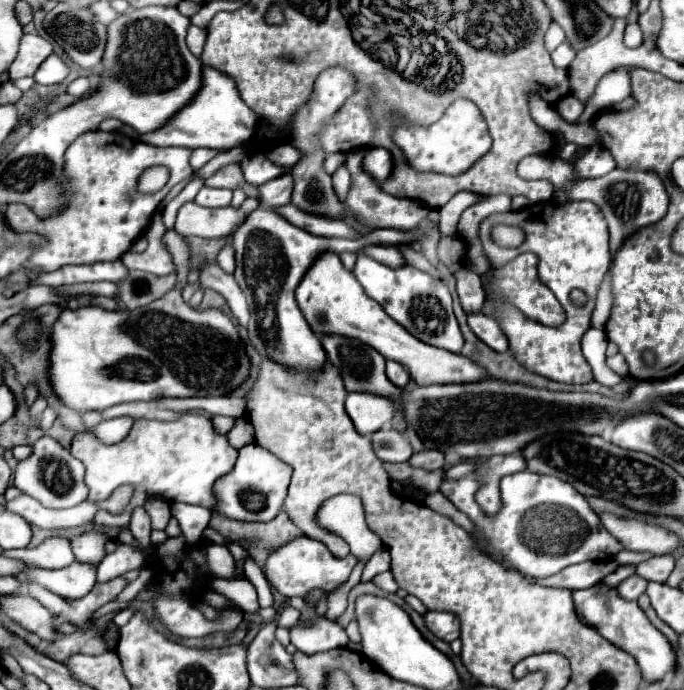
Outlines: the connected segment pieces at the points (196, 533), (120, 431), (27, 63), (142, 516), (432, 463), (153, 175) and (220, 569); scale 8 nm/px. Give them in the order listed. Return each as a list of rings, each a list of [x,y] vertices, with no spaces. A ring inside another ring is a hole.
[[[173,502],[170,509],[172,517],[177,518],[177,522],[187,538],[187,544],[197,544],[201,540],[201,532],[209,524],[211,510],[180,502]]]
[[[127,416],[113,418],[113,420],[103,420],[101,424],[97,424],[93,428],[93,434],[105,444],[115,444],[115,442],[121,442],[129,434],[131,424],[133,424],[133,420],[127,418]]]
[[[25,34],[19,44],[19,54],[9,68],[9,78],[17,80],[17,78],[33,76],[37,72],[37,68],[41,66],[41,62],[51,52],[53,52],[51,42],[47,42],[39,34]]]
[[[137,508],[137,510],[133,512],[133,518],[131,518],[131,524],[129,524],[129,530],[131,530],[131,534],[135,536],[135,540],[139,542],[139,546],[141,546],[143,550],[151,546],[151,520],[143,508]]]
[[[425,448],[421,452],[415,452],[409,458],[409,464],[413,468],[423,468],[423,470],[441,470],[445,466],[445,454],[439,450]]]
[[[149,168],[141,180],[139,180],[139,190],[141,192],[157,192],[161,186],[167,182],[167,168]]]
[[[207,544],[207,548],[205,548],[205,564],[207,564],[207,570],[217,578],[225,578],[225,580],[245,578],[245,576],[237,574],[235,560],[233,560],[231,552],[227,550],[227,546]]]

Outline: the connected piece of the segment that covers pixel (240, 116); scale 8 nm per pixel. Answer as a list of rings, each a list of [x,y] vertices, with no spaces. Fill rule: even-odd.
[[[215,68],[203,70],[203,88],[199,94],[171,120],[171,124],[163,126],[157,132],[141,136],[143,142],[155,144],[155,146],[185,146],[185,148],[217,148],[227,150],[235,146],[243,146],[257,124],[255,112],[249,110],[249,106],[239,98],[237,90],[233,88],[233,82],[217,72]]]

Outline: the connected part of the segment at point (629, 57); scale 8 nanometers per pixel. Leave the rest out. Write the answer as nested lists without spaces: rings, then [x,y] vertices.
[[[619,18],[617,24],[615,24],[613,30],[611,30],[611,36],[605,36],[603,40],[595,42],[595,44],[591,44],[591,46],[587,46],[587,48],[581,48],[581,50],[577,52],[575,60],[573,60],[571,66],[569,66],[571,94],[573,94],[577,100],[587,102],[587,100],[593,96],[593,92],[595,92],[599,80],[605,76],[605,72],[615,70],[615,68],[625,66],[625,64],[627,64],[627,66],[639,66],[639,64],[643,64],[643,48],[635,48],[635,50],[627,48],[627,46],[623,44],[623,28],[625,28],[625,24],[623,24],[623,20]]]

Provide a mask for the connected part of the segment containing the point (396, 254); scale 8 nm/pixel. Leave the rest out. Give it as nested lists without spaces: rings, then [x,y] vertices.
[[[369,246],[369,248],[363,248],[363,252],[375,260],[383,262],[389,268],[401,268],[407,264],[401,250],[395,246]]]

